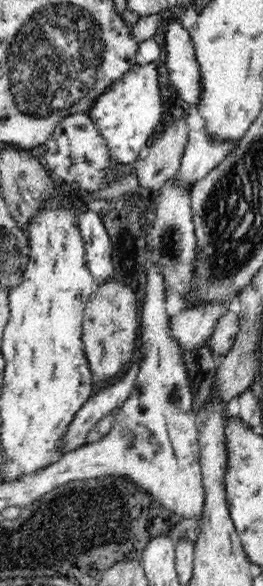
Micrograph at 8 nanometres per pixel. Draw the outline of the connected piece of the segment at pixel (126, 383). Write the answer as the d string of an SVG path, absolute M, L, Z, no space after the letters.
M141 359L131 364L124 373L124 377L115 383L105 387L92 396L80 408L74 421L68 427L68 433L64 437L64 450L72 451L85 442L88 432L106 415L110 415L114 409L119 410L124 405L125 399L136 389L136 379L140 373Z

